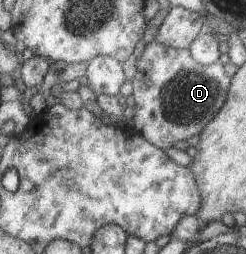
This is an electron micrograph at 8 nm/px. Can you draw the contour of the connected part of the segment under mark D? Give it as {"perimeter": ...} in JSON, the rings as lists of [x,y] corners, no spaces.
{"perimeter":[[[153,40],[136,61],[137,73],[132,80],[135,100],[133,128],[162,151],[176,141],[199,135],[218,114],[226,100],[230,77],[220,62],[201,65],[189,55],[189,49],[164,47]]]}

